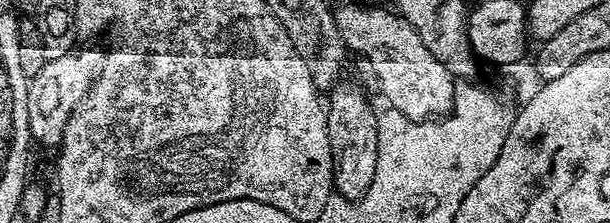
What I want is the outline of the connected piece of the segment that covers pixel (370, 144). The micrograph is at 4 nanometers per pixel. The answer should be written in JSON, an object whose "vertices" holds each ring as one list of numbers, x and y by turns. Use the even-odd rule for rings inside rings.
{"vertices":[[350,86,333,89,329,95,326,125,328,126,329,145,332,146,334,162,334,187,338,194,359,201,376,170,376,149,378,147,378,118,365,96]]}

